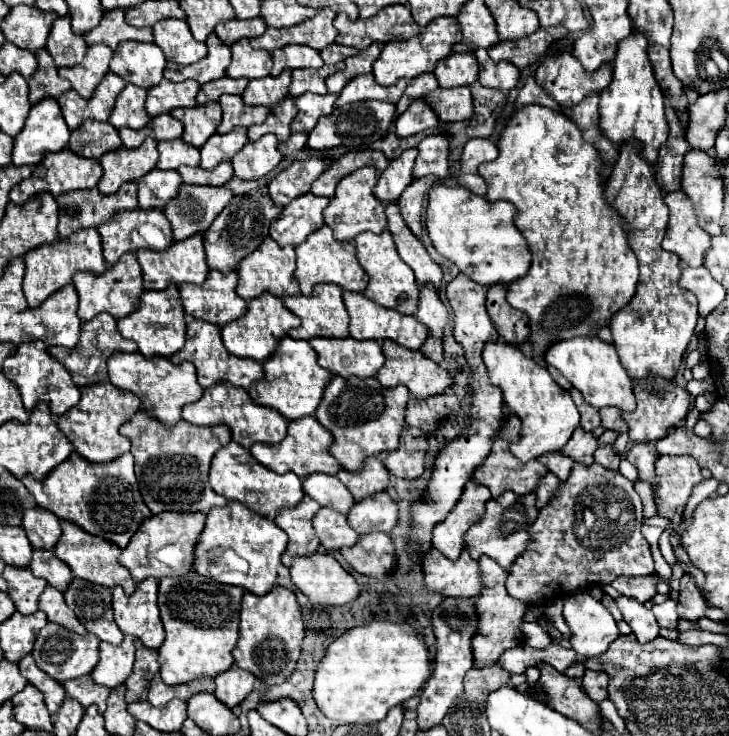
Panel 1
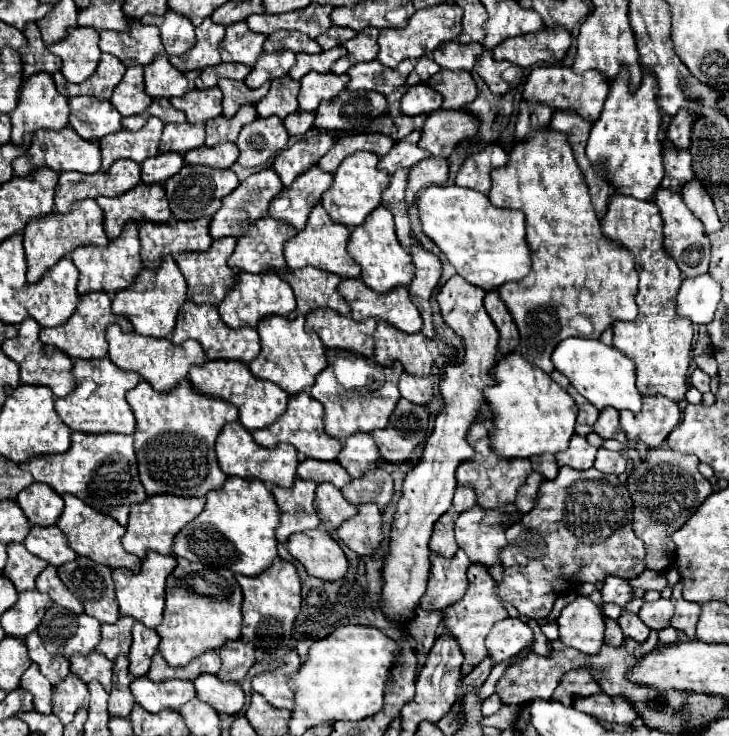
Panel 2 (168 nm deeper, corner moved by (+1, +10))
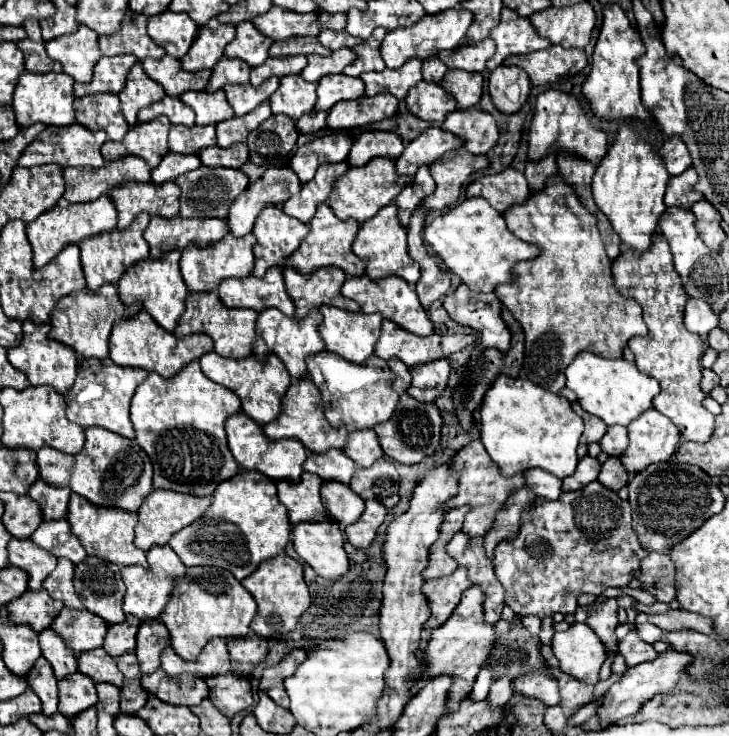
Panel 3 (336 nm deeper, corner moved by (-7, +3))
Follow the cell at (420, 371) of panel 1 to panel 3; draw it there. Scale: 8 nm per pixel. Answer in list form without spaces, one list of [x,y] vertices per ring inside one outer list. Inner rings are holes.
[[[388,319],[382,321],[382,333],[374,353],[382,359],[398,357],[408,367],[416,367],[444,357],[440,349],[440,335],[434,333],[428,337],[418,337],[404,331],[394,321],[388,321]]]

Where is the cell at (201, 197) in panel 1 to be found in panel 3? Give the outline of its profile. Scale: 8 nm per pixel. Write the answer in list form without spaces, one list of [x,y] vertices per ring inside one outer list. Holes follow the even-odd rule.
[[[202,165],[196,171],[180,175],[176,179],[176,185],[182,189],[182,195],[180,195],[180,217],[186,217],[186,219],[206,219],[206,217],[226,219],[228,217],[228,209],[234,203],[234,199],[248,187],[248,177],[242,171]]]

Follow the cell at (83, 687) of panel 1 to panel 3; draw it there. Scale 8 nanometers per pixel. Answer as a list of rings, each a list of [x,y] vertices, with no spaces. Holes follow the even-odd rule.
[[[98,647],[98,651],[86,651],[86,655],[80,655],[78,669],[80,673],[92,677],[94,683],[112,683],[122,687],[122,673],[118,671],[116,661],[110,659],[102,647]]]

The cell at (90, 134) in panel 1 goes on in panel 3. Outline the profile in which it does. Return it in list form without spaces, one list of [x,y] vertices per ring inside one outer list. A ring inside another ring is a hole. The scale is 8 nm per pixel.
[[[88,95],[76,99],[74,109],[76,123],[90,131],[106,131],[112,141],[122,141],[130,129],[118,107],[118,95]]]

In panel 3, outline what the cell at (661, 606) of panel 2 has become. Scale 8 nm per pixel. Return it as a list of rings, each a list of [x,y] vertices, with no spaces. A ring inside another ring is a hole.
[[[638,613],[634,625],[638,627],[640,637],[642,637],[646,643],[656,643],[656,641],[662,639],[662,629],[656,627],[656,625],[652,625],[652,623],[648,621],[648,615],[646,615],[646,613]]]

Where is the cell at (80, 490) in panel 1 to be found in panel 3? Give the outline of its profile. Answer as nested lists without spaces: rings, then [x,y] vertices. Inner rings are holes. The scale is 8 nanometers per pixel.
[[[90,427],[84,431],[86,443],[78,455],[62,455],[50,447],[42,447],[36,453],[36,463],[40,479],[52,487],[68,487],[80,497],[88,499],[98,507],[116,507],[128,513],[136,513],[144,497],[152,493],[152,473],[150,459],[132,439],[122,439],[112,431]]]

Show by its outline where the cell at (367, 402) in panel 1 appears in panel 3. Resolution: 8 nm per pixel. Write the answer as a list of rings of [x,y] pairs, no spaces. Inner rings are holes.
[[[322,351],[314,355],[314,361],[318,363],[326,379],[330,395],[326,395],[324,391],[324,409],[326,409],[326,419],[334,429],[338,427],[346,427],[348,431],[374,429],[378,423],[384,423],[392,417],[400,395],[406,393],[410,387],[410,371],[400,359],[390,359],[390,361],[380,359],[380,367],[374,367],[370,363],[356,365],[350,363],[348,359],[342,359],[340,355]]]

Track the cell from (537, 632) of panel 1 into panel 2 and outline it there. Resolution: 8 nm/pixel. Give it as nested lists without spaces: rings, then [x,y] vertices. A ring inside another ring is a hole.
[[[518,618],[500,620],[490,630],[490,636],[486,636],[488,658],[492,660],[492,664],[500,664],[506,658],[518,654],[522,648],[526,648],[532,642],[534,642],[534,634],[524,620]]]

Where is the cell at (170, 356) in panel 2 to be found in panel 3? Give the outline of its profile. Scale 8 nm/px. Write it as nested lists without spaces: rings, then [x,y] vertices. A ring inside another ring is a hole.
[[[140,311],[134,319],[116,321],[110,337],[110,359],[120,367],[138,367],[146,371],[156,371],[162,379],[174,377],[188,363],[198,361],[202,355],[210,353],[214,345],[206,335],[190,335],[190,339],[178,339],[168,331],[162,331],[146,311]]]

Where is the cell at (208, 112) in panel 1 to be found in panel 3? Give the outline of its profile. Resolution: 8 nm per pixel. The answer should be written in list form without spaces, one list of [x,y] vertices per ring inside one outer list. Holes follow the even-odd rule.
[[[188,91],[186,95],[180,97],[182,103],[186,103],[188,107],[194,109],[196,113],[196,125],[216,125],[220,121],[232,119],[234,111],[226,101],[224,91],[216,91],[216,93],[196,93],[196,91]]]

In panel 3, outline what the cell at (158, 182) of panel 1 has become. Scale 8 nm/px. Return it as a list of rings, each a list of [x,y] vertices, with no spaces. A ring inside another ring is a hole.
[[[172,151],[162,159],[162,163],[152,169],[152,181],[156,185],[166,181],[176,181],[180,175],[198,169],[202,163],[196,155],[174,155]]]

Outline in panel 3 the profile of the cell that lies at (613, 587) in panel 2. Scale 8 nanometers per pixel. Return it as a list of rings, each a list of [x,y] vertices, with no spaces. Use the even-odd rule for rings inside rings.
[[[606,599],[586,621],[590,621],[590,627],[598,633],[602,643],[606,643],[608,651],[616,651],[618,643],[614,637],[614,629],[618,627],[618,601]]]

